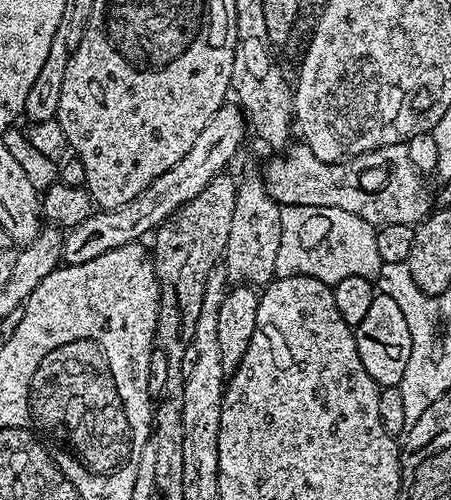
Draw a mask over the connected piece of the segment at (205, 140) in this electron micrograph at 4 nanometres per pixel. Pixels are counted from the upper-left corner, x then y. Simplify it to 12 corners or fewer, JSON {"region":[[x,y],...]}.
{"region":[[227,102],[192,150],[132,202],[94,210],[63,238],[83,264],[162,227],[248,136]]}

